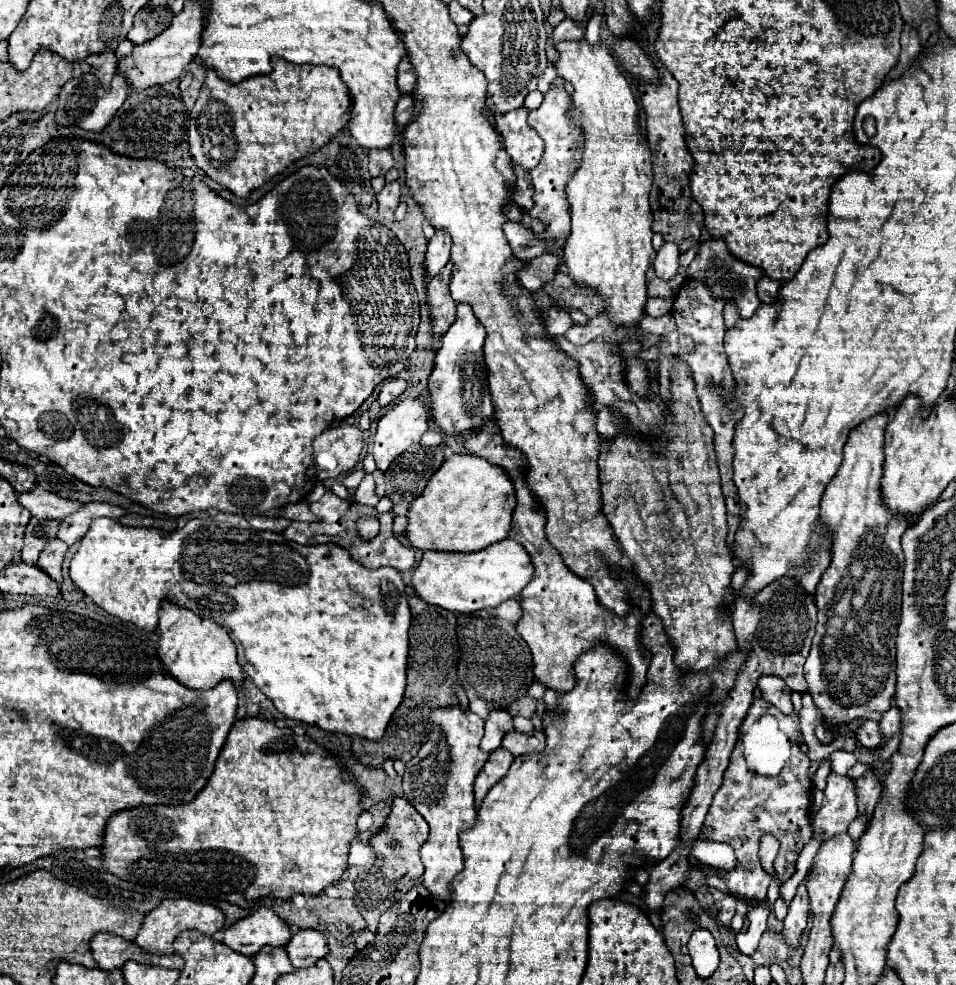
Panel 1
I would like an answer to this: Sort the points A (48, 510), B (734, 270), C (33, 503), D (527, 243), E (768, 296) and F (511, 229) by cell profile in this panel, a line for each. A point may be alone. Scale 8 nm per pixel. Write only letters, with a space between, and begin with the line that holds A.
A C
B
D F
E

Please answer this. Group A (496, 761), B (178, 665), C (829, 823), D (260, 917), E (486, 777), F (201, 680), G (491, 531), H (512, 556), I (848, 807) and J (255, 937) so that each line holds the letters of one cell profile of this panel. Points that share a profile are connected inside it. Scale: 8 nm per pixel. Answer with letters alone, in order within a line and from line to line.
A E
B F
C I
D J
G
H

